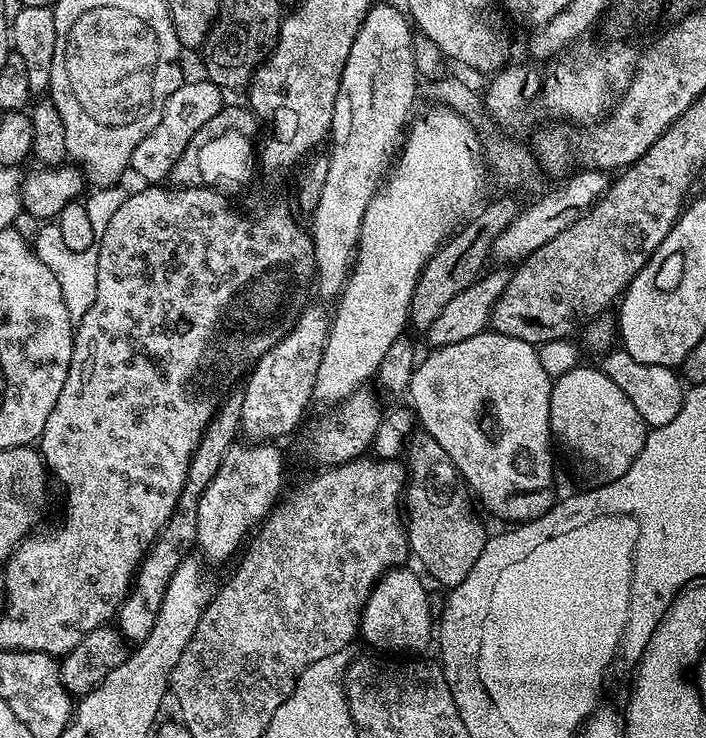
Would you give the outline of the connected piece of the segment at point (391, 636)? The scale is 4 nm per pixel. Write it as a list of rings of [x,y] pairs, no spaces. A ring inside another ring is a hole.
[[[401,566],[385,572],[374,586],[360,619],[359,635],[376,648],[393,648],[396,654],[420,654],[434,640],[434,612],[428,601],[424,584],[408,569]]]

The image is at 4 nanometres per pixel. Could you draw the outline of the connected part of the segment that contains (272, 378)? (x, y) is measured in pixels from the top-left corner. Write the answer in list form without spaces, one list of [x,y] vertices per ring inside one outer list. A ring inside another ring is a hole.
[[[315,302],[309,303],[296,317],[292,329],[252,365],[246,376],[248,385],[240,396],[240,431],[249,441],[276,442],[279,436],[288,436],[299,426],[308,404],[313,403],[312,391],[322,362],[324,344],[328,341],[329,327],[329,309]]]

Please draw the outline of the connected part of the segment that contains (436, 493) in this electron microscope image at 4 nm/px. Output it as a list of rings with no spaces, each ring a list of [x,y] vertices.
[[[417,431],[406,445],[406,487],[402,512],[406,517],[409,553],[444,587],[459,586],[484,549],[484,524],[472,513],[473,497],[449,454],[430,433]]]

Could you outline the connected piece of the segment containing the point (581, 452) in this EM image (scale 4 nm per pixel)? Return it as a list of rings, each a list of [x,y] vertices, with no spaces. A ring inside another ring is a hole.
[[[574,366],[566,374],[553,381],[550,406],[550,428],[553,437],[567,444],[572,452],[574,470],[577,478],[584,486],[600,487],[610,481],[617,480],[633,465],[635,458],[641,453],[642,446],[648,437],[649,428],[630,398],[599,367]]]

